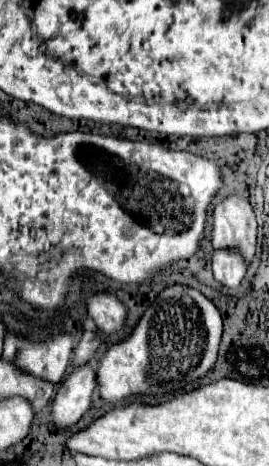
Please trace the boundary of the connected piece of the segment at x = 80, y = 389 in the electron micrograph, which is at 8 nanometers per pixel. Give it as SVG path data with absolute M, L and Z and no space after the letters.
M90 364L72 372L58 388L52 402L52 422L56 428L70 428L90 408L90 398L96 388L96 374Z

